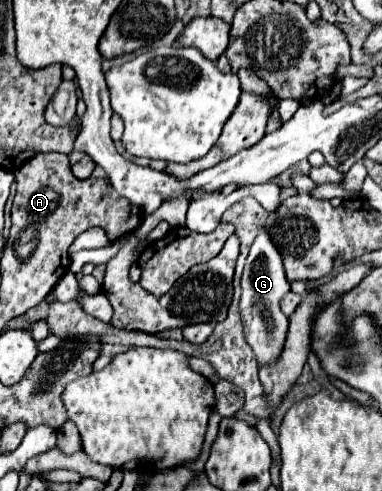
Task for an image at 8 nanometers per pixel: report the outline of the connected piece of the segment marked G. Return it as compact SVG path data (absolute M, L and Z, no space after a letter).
M262 230L256 236L254 244L250 246L250 254L246 258L246 266L244 266L244 274L242 274L242 300L240 300L240 316L242 316L242 324L244 324L244 336L258 358L258 366L274 364L282 352L282 344L284 344L286 332L288 332L288 318L280 310L280 298L286 292L290 292L290 284L284 274L282 256L280 256L278 248L274 246L272 238L268 236L268 232Z

